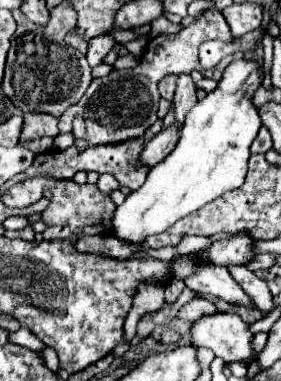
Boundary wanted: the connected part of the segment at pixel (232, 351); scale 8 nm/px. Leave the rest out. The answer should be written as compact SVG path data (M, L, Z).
M214 313L210 317L200 317L192 325L190 333L194 345L212 349L216 357L222 357L226 363L250 361L254 357L254 335L236 313Z

